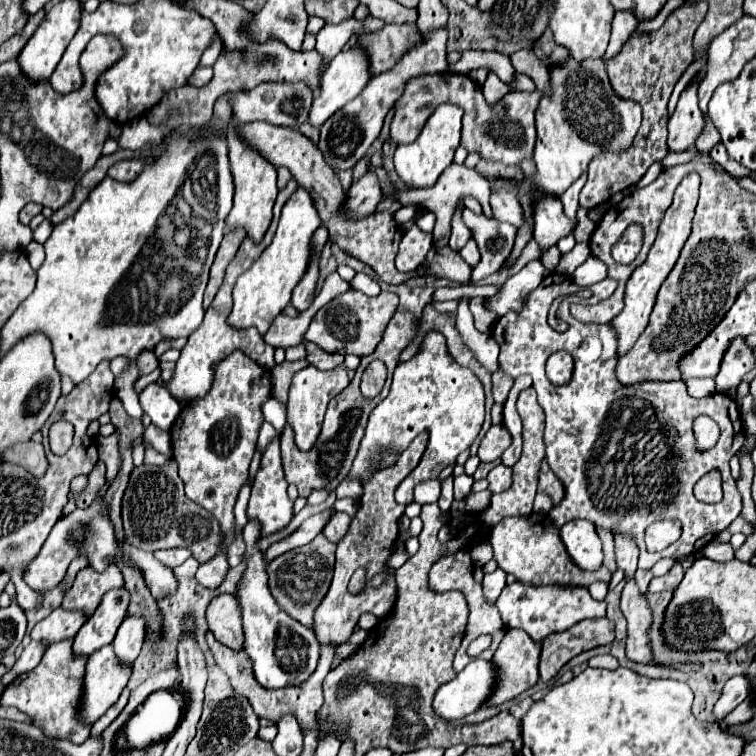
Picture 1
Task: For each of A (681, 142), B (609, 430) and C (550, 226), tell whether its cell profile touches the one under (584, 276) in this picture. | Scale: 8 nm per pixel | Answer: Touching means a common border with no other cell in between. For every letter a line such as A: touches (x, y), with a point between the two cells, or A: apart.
A: apart
B: touches (575, 282)
C: apart

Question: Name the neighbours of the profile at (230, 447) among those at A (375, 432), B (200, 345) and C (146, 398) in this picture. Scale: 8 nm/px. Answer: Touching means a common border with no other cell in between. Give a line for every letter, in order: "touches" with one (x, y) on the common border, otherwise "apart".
A: apart
B: touches (221, 360)
C: touches (176, 417)

